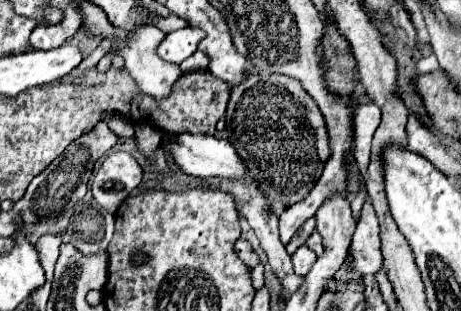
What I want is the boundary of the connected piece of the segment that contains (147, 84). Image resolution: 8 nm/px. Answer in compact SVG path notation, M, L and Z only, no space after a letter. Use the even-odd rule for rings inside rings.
M139 26L133 34L129 34L129 44L123 46L121 50L116 50L111 54L105 55L98 63L98 72L105 72L111 65L112 59L115 56L123 56L125 60L125 70L131 74L131 78L137 82L139 90L155 100L163 100L163 98L169 98L175 82L179 80L181 76L181 70L177 64L171 64L171 62L165 62L161 60L157 54L155 54L155 48L157 44L163 40L163 32L155 26Z

